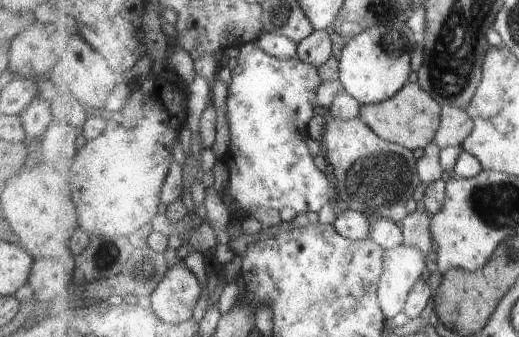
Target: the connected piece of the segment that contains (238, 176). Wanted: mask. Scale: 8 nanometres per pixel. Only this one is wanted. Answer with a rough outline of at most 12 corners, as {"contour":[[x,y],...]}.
{"contour":[[241,46],[228,191],[242,215],[333,205],[306,142],[324,83]]}

